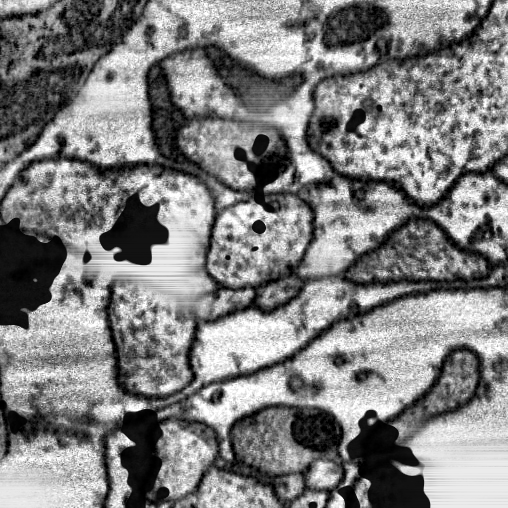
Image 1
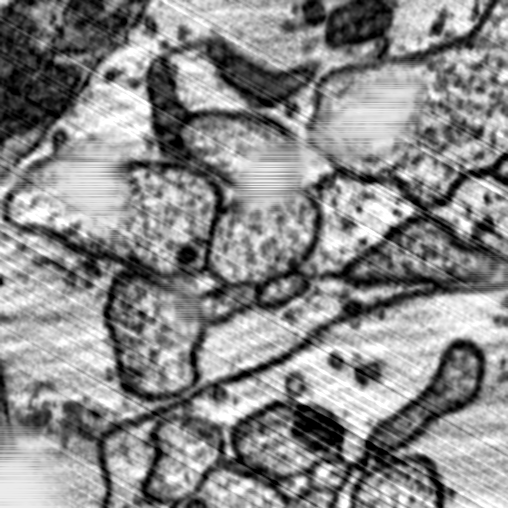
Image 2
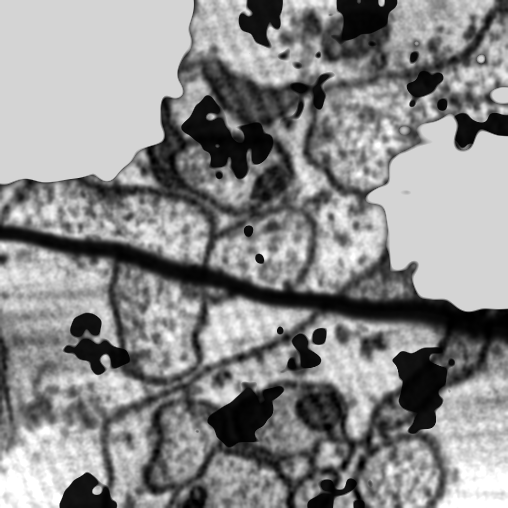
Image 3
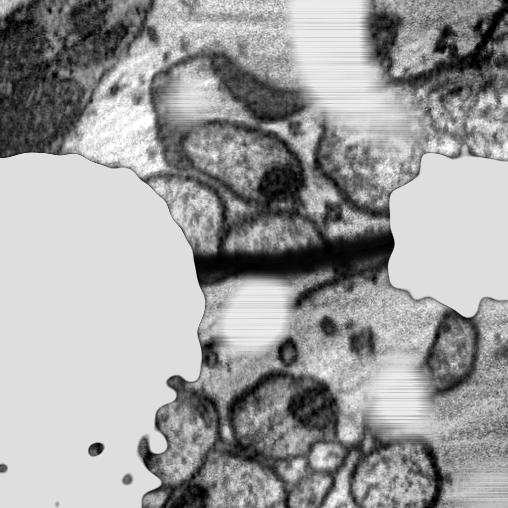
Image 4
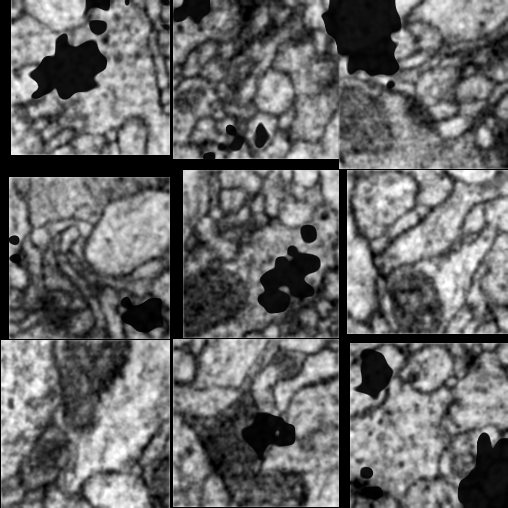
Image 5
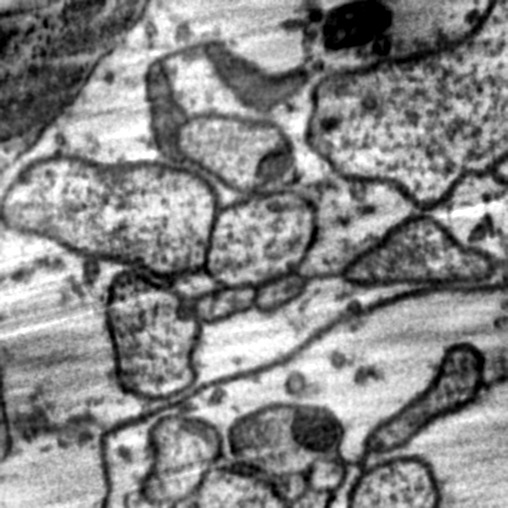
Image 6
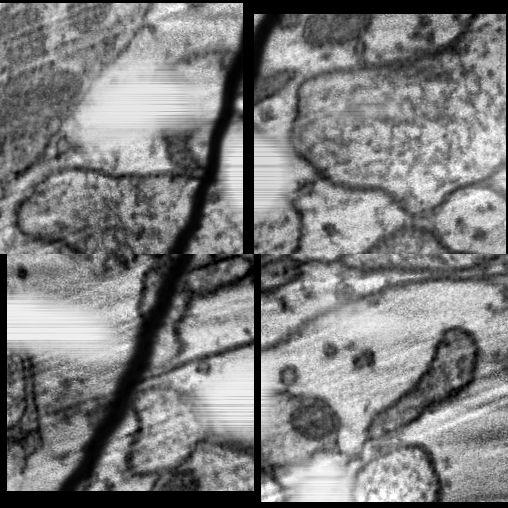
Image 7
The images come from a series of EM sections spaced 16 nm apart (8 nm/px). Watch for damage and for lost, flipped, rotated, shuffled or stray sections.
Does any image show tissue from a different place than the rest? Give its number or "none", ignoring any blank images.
5

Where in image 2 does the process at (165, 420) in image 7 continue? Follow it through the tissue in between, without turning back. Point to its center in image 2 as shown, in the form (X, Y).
(188, 450)

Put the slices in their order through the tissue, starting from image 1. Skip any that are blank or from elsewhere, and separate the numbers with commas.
1, 6, 3, 2, 4, 7

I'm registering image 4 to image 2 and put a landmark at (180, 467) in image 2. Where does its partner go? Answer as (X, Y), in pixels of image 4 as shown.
(177, 451)

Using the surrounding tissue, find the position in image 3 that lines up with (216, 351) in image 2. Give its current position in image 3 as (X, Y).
(220, 332)

